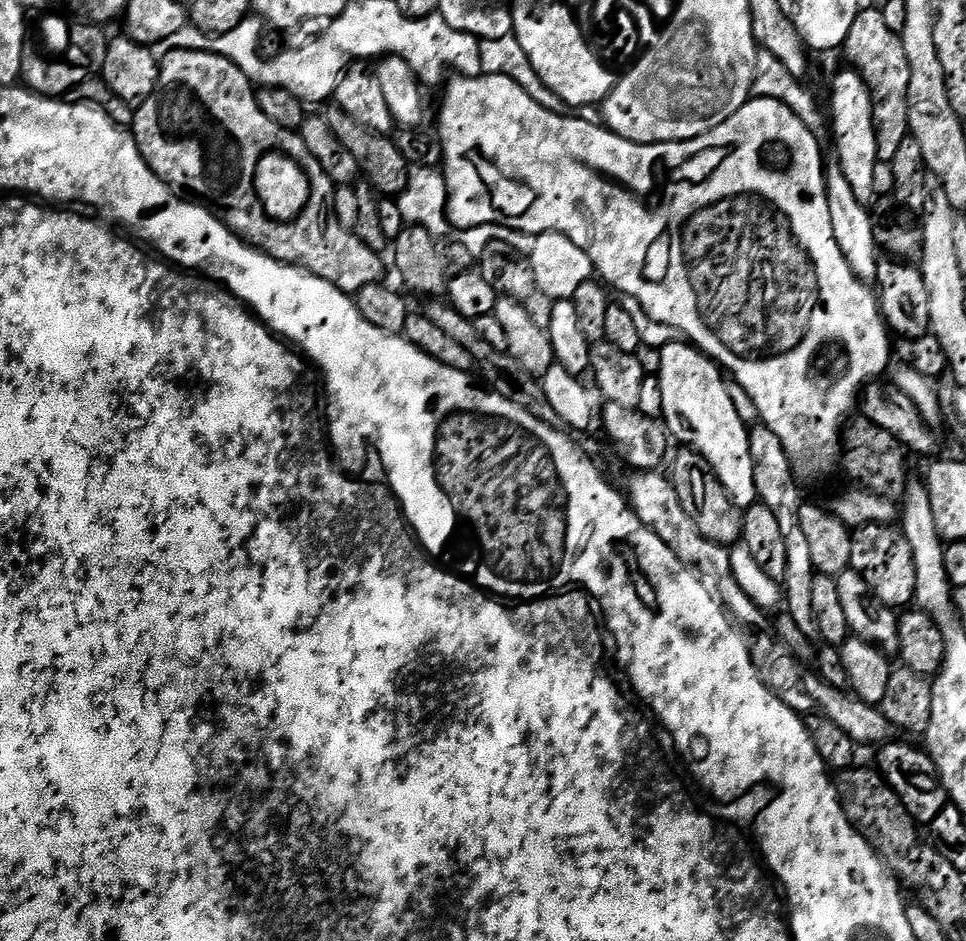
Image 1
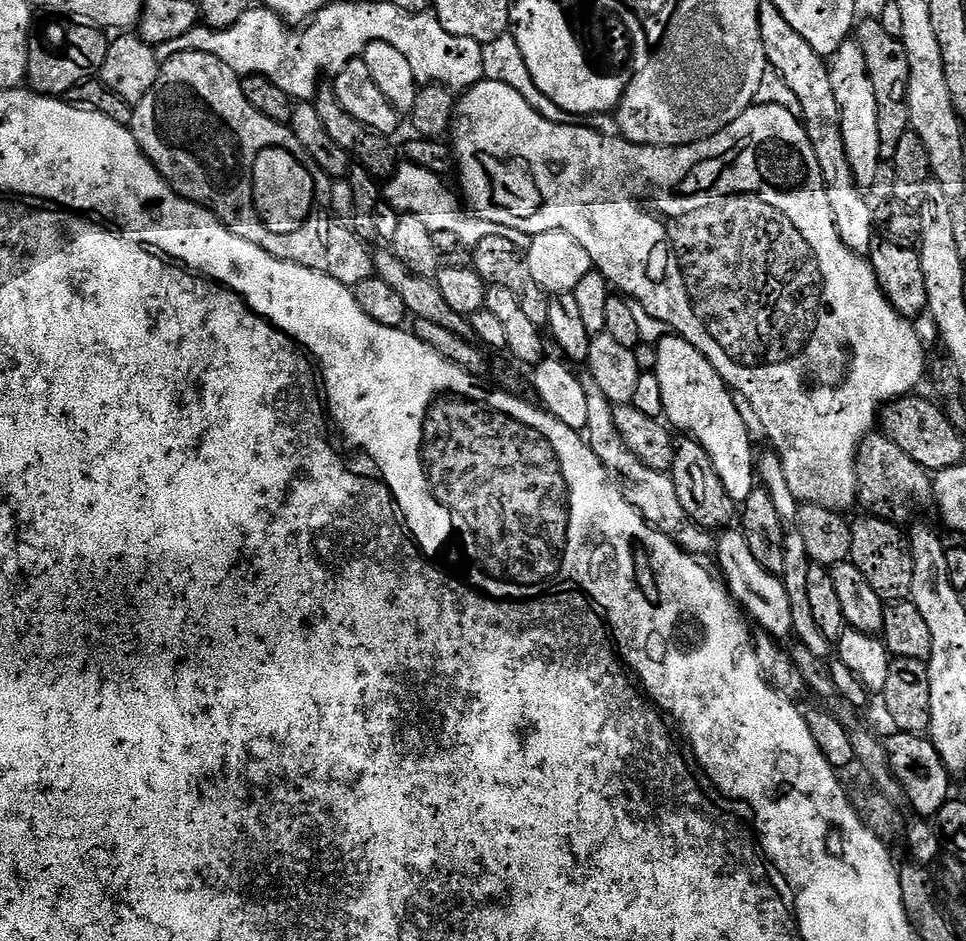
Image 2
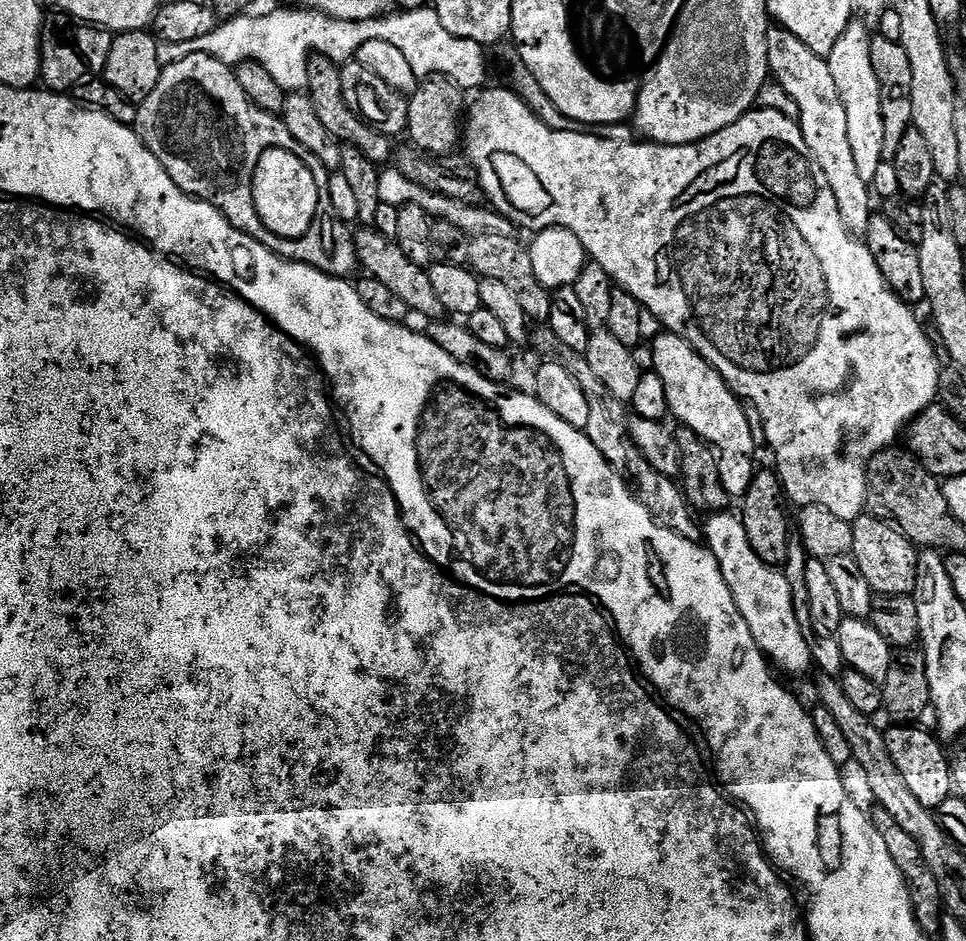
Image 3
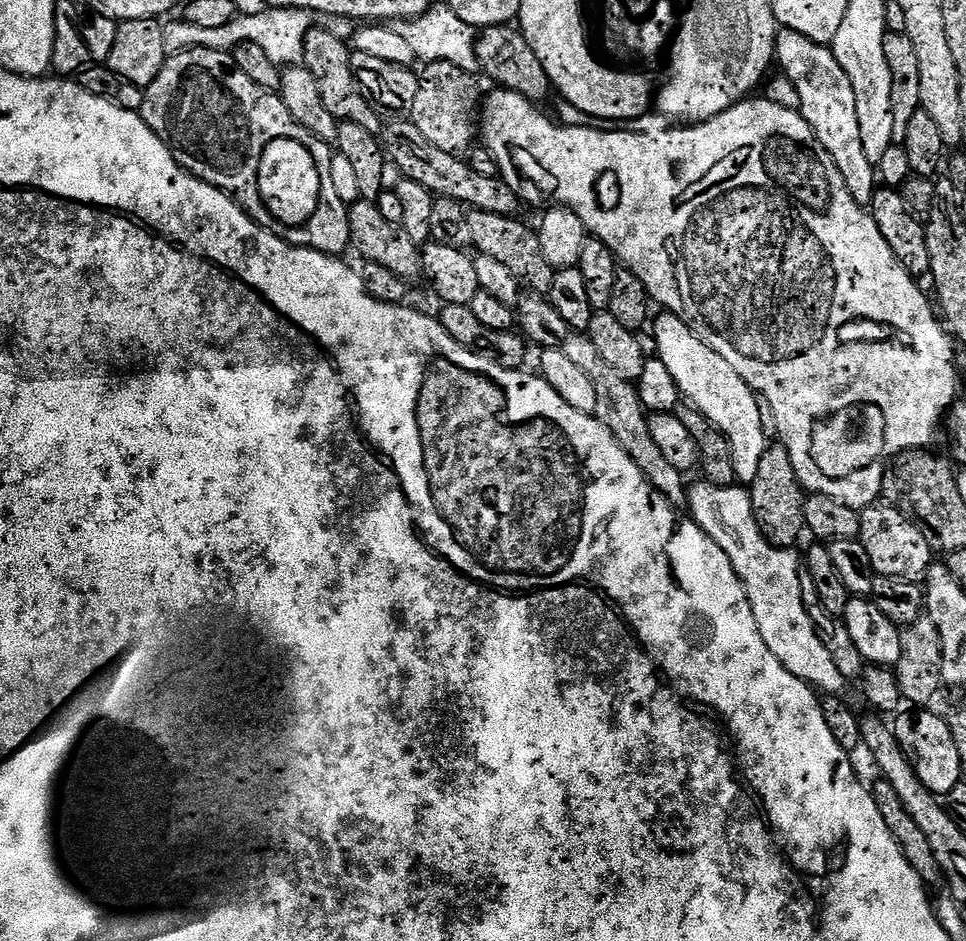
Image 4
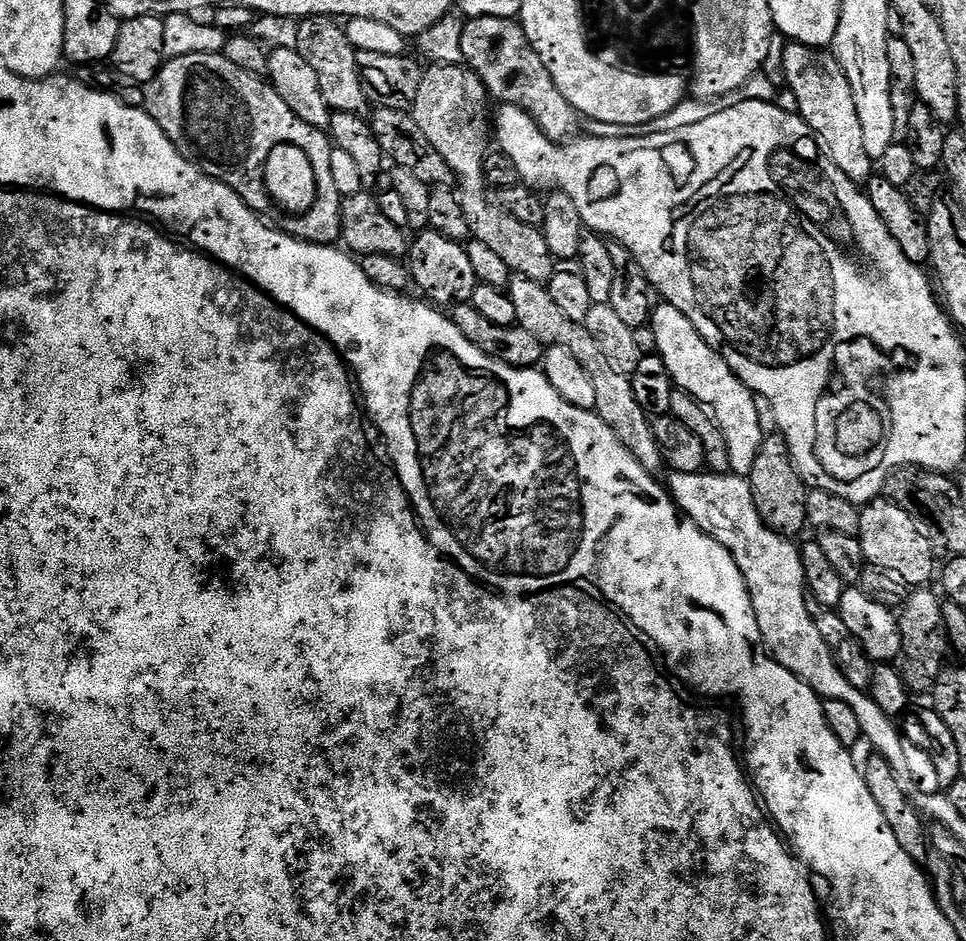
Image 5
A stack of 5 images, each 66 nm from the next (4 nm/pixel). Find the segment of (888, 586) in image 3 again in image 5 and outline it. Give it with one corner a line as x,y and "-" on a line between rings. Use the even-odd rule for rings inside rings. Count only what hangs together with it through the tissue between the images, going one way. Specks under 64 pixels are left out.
877,498
860,508
858,539
864,551
865,561
878,566
883,572
891,572
893,576
900,577
909,586
927,585
932,571
936,568
936,560
932,557
933,541
928,541
923,534
925,535
921,525
893,500

